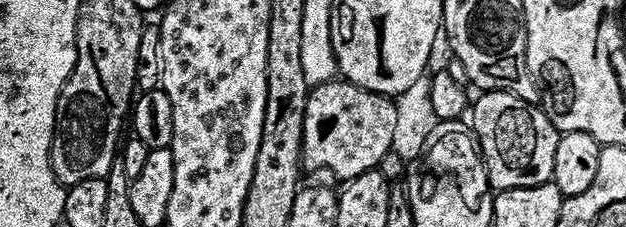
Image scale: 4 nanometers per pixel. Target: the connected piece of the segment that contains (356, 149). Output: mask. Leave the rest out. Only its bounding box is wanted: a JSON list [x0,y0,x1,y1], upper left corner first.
[302,78,396,182]

